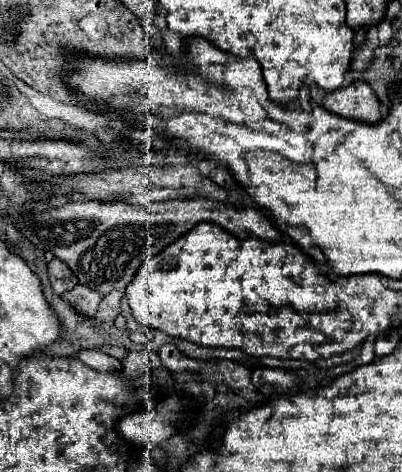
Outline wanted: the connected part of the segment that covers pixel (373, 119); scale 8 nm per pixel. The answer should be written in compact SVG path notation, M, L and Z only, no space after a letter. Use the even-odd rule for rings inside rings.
M358 81L344 89L326 93L324 107L334 115L362 121L368 125L376 125L382 119L380 101L366 81Z

